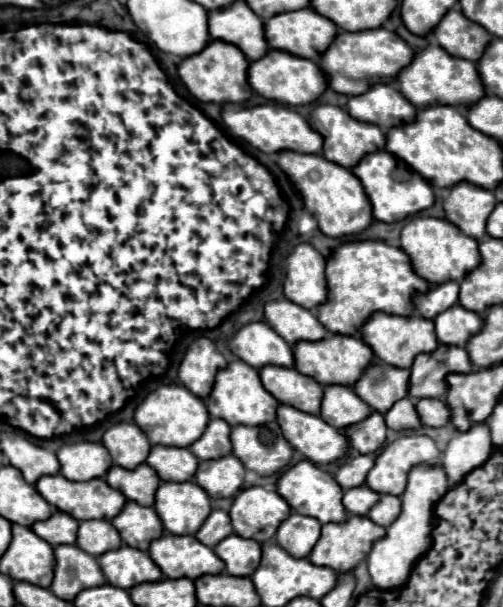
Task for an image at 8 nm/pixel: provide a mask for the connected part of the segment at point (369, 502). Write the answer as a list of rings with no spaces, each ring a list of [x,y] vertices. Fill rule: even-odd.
[[[357,486],[357,488],[349,488],[343,494],[343,506],[349,514],[359,514],[365,516],[369,512],[369,508],[379,500],[379,494],[373,492],[367,486]]]

